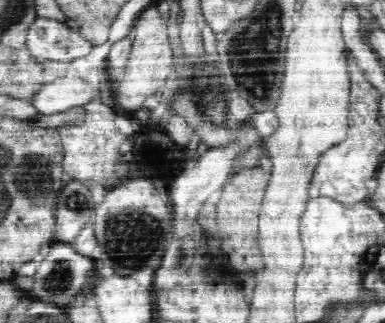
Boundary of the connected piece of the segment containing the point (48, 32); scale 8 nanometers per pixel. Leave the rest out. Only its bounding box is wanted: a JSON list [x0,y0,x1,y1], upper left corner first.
[26,17,93,62]

